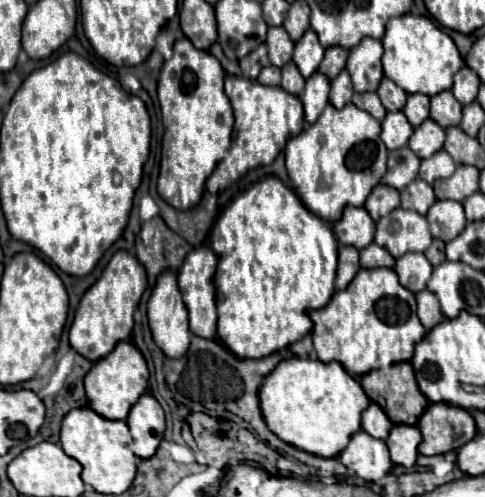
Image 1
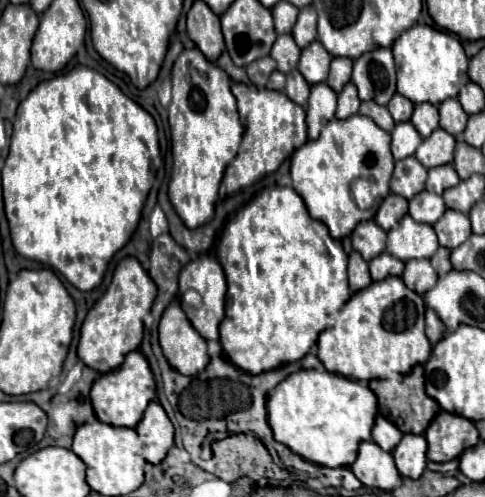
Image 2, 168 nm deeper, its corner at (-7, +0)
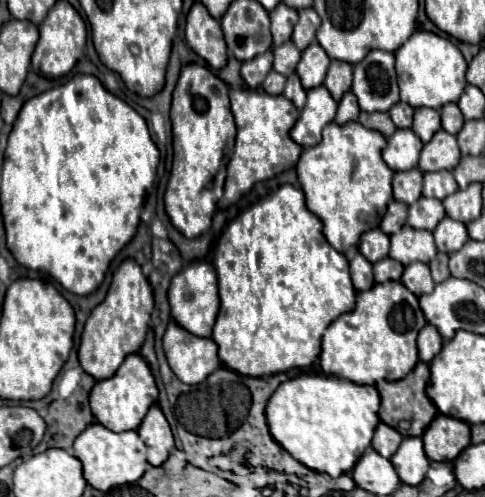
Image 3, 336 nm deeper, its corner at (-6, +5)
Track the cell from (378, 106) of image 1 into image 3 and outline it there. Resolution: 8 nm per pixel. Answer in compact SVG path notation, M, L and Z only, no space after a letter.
M361 112L359 122L367 128L379 130L385 138L389 138L395 132L395 124L393 124L393 120L389 118L387 112Z

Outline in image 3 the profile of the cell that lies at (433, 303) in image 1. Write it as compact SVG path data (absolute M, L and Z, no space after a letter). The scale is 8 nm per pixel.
M425 324L425 328L419 332L417 346L419 346L419 358L423 362L429 362L433 356L441 352L443 338L439 336L439 330L433 324Z

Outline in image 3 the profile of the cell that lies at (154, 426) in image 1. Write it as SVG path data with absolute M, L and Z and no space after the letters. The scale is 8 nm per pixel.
M157 404L149 408L137 432L141 440L147 444L147 462L153 466L161 466L167 460L169 450L173 448L173 434L171 434L169 422L165 420Z

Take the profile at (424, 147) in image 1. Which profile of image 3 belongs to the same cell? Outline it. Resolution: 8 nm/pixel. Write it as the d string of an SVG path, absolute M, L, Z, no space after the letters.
M439 130L423 146L423 152L421 152L421 158L419 158L419 168L425 170L425 172L453 170L455 164L459 162L459 158L461 158L461 152L459 152L455 136Z

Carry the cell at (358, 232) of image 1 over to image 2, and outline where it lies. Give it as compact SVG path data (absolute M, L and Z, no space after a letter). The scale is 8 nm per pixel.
M364 221L364 225L358 225L352 233L352 247L364 257L364 261L370 261L386 251L386 231L376 225L376 221Z

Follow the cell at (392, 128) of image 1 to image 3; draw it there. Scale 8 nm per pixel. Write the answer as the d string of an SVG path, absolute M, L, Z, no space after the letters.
M397 128L383 150L383 160L391 170L411 170L417 166L423 142L411 128Z

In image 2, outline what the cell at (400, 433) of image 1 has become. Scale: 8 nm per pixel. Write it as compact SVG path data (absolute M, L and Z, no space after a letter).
M404 435L402 441L396 445L396 449L392 451L392 457L396 461L396 467L400 471L402 477L410 477L410 479L418 479L424 469L426 469L426 439L420 435Z

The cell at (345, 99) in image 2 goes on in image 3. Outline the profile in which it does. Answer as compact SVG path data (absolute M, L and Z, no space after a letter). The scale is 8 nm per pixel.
M345 92L343 98L339 100L339 108L337 108L337 116L335 116L335 122L337 124L345 124L345 122L351 122L351 120L357 120L359 116L359 104L355 100L355 94L353 92Z

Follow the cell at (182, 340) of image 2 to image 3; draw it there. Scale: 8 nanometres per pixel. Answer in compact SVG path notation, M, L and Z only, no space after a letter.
M171 320L165 330L163 350L171 370L185 384L199 384L221 366L217 344L211 338L201 338L187 332L175 324L175 320Z

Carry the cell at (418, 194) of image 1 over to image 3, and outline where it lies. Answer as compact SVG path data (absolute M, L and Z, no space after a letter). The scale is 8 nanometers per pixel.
M421 196L415 204L409 206L407 224L421 230L435 230L435 224L439 224L443 216L445 216L445 210L441 200Z

